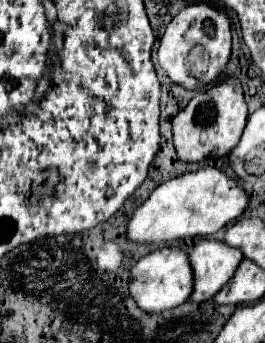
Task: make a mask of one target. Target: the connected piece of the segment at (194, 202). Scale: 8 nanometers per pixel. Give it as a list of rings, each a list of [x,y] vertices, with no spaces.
[[[201,168],[157,186],[133,212],[125,236],[133,244],[171,244],[191,236],[211,236],[231,220],[237,220],[247,202],[247,192],[235,180],[229,180],[217,168]]]

